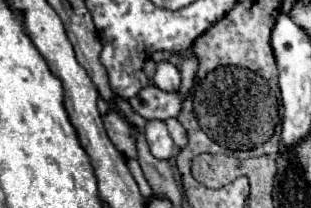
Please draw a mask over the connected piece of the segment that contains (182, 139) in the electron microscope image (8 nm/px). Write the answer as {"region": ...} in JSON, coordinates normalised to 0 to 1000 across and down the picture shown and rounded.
{"region":[[[543,567],[531,596],[537,596],[537,615],[543,615],[543,644],[550,644],[556,683],[563,683],[576,712],[588,712],[588,702],[608,683],[588,596],[582,596],[569,567]]]}

